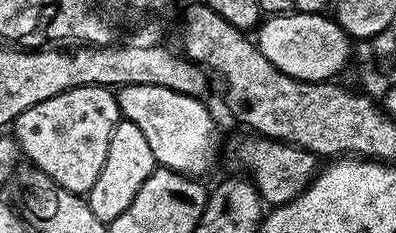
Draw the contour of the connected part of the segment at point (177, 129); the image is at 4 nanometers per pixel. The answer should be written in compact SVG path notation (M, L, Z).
M126 85L116 93L116 101L120 104L121 118L134 123L134 127L140 128L142 135L146 135L150 151L154 151L157 166L172 169L175 173L182 173L193 179L203 178L203 173L211 171L212 164L216 161L216 121L201 98L170 91L170 87Z

